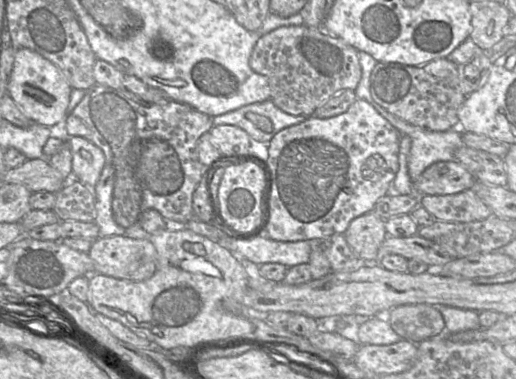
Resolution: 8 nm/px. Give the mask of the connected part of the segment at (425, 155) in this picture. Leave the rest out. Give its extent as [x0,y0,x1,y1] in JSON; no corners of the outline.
[373,103,464,183]

